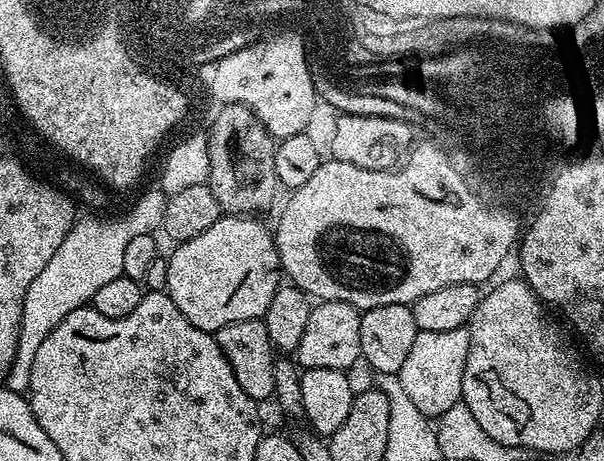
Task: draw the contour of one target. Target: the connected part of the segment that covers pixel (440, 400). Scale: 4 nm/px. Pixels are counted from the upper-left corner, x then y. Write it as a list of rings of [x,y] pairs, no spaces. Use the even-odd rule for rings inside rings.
[[[468,326],[459,329],[447,329],[443,333],[418,331],[411,353],[403,360],[397,371],[397,377],[407,392],[407,397],[419,409],[419,413],[430,417],[438,417],[456,403],[462,402],[463,369],[467,365],[469,352]]]

